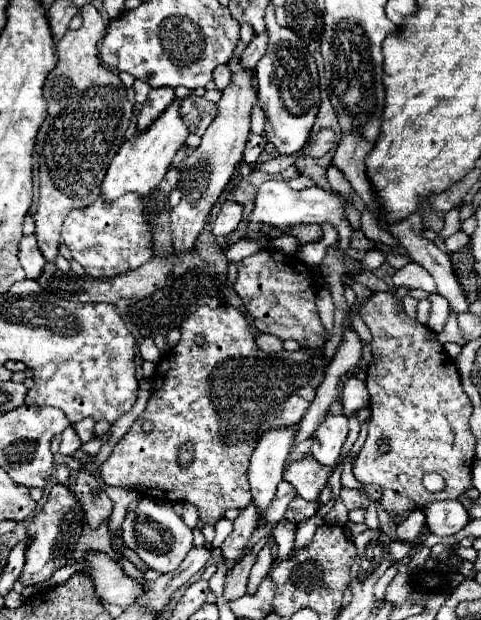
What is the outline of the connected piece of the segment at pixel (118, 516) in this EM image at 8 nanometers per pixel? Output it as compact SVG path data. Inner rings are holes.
M97 472L97 475L94 475L94 477L97 482L99 482L101 489L104 490L113 502L114 507L108 520L108 529L111 536L114 537L117 531L121 528L121 524L127 514L129 504L137 498L138 492L118 487L116 490L115 487L109 486L103 482L100 472Z

